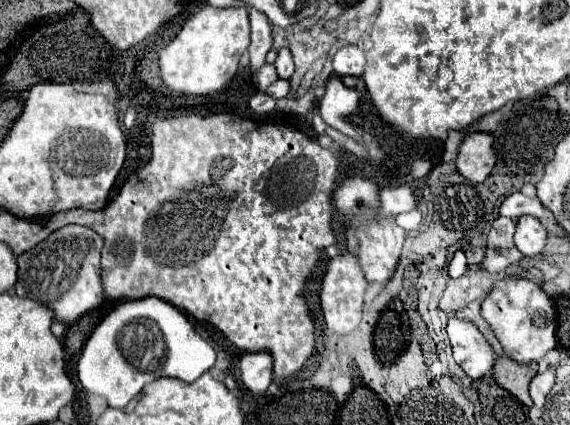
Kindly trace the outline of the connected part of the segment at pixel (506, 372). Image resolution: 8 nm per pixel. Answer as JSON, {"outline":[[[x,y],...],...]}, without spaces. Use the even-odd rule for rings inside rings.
{"outline":[[[501,355],[501,357],[497,357],[495,359],[495,365],[493,365],[493,377],[495,377],[495,381],[503,387],[503,389],[507,389],[509,393],[513,393],[515,397],[517,397],[517,391],[513,391],[513,389],[529,389],[529,383],[531,383],[531,379],[535,377],[535,373],[537,373],[538,361],[541,359],[537,359],[535,363],[529,363],[529,365],[521,365],[521,363],[515,363],[513,359],[509,359],[509,357],[505,357],[505,355]]]}

